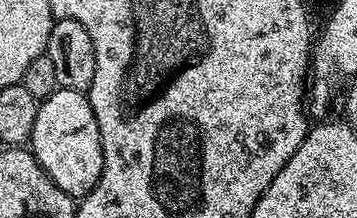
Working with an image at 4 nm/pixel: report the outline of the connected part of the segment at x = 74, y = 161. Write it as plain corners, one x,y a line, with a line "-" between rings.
59,88
52,96
41,99
28,146
46,175
70,198
84,199
96,188
102,171
100,128
83,91

